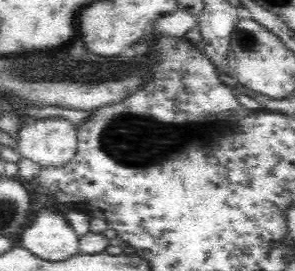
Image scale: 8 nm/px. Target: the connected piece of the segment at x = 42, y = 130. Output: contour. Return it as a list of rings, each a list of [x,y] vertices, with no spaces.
[[[63,117],[29,119],[19,125],[16,150],[44,165],[64,165],[77,150],[77,129]]]

